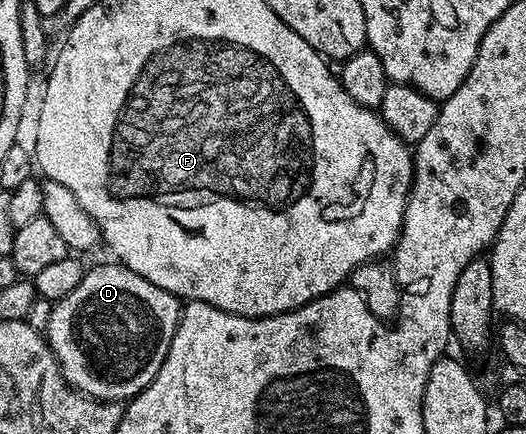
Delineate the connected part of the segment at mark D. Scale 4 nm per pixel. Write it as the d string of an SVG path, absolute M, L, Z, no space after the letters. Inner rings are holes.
M117 261L90 267L86 276L68 293L68 297L57 300L52 317L45 329L46 342L54 350L55 357L69 387L87 395L90 399L101 399L104 403L122 403L134 398L156 377L166 356L168 345L178 328L180 300L178 296L144 281L132 269Z

